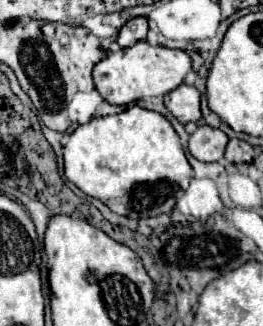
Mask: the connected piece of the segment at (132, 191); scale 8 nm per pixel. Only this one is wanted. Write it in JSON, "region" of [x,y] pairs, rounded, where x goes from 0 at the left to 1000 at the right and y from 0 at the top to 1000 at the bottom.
{"region":[[[529,325],[300,387],[262,417],[240,491],[247,540],[300,583],[483,669],[574,669],[650,650],[734,534],[643,368]]]}

